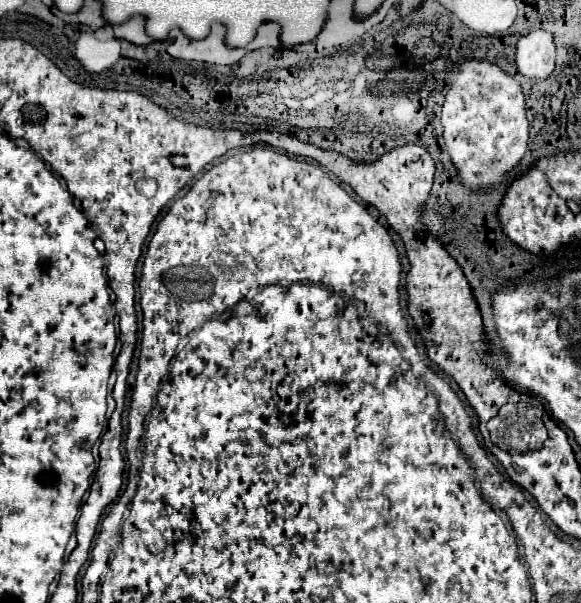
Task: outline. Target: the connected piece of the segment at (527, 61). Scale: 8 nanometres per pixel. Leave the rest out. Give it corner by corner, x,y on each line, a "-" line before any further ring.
543,28
521,36
517,42
515,62
519,74
531,80
547,78
555,68
555,36

